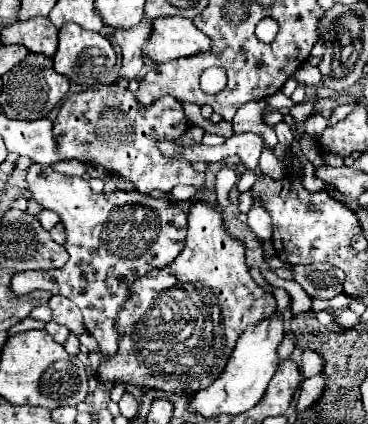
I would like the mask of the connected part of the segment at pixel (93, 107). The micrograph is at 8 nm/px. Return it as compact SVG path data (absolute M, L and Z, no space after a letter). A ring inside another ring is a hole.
M122 84L100 86L98 90L88 90L88 92L80 92L80 94L66 98L64 104L60 106L58 118L54 120L54 134L58 138L58 154L62 160L80 160L84 164L102 166L108 174L128 178L138 192L150 192L150 190L170 192L170 188L178 184L190 184L190 186L196 186L198 190L206 188L206 176L202 172L196 172L192 162L184 160L182 156L168 158L156 146L158 142L168 140L182 148L178 140L184 136L186 130L188 130L188 120L178 100L172 100L172 96L164 96L152 106L140 106L134 94Z

